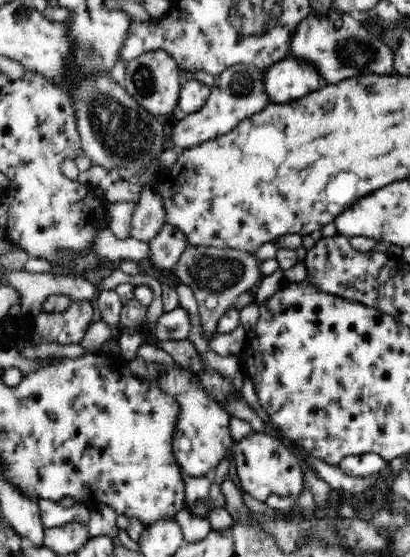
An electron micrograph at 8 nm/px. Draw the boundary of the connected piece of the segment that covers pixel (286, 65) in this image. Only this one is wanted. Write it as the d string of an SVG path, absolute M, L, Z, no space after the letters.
M286 58L262 75L263 92L270 104L290 103L322 87L316 68L308 62Z

